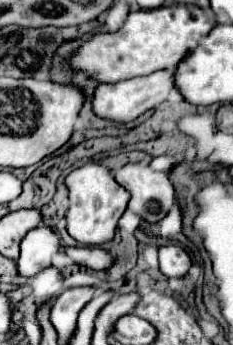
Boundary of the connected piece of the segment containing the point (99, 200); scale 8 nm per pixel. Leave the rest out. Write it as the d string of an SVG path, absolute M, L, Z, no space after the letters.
M85 163L65 177L65 185L69 191L67 233L81 245L103 245L111 241L129 201L129 193L115 181L111 169L101 163Z

